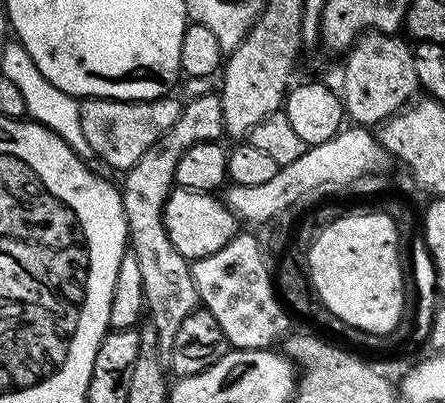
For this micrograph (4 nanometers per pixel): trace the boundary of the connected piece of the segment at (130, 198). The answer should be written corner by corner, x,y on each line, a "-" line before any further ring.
219,94
196,95
189,103
180,108
178,121
138,157
133,167
123,172
120,200
124,206
124,216
128,222
128,238
130,249
138,257
138,266
142,269
142,285
144,286
144,305
150,326
158,333
158,349
160,362
168,365
172,362
174,337
178,337
178,329
182,321
197,310
200,294
196,292
194,277
189,260
174,249
170,237
164,228
164,206
169,193
174,190
176,170
186,153
199,143
214,143
224,135
222,121
222,105

